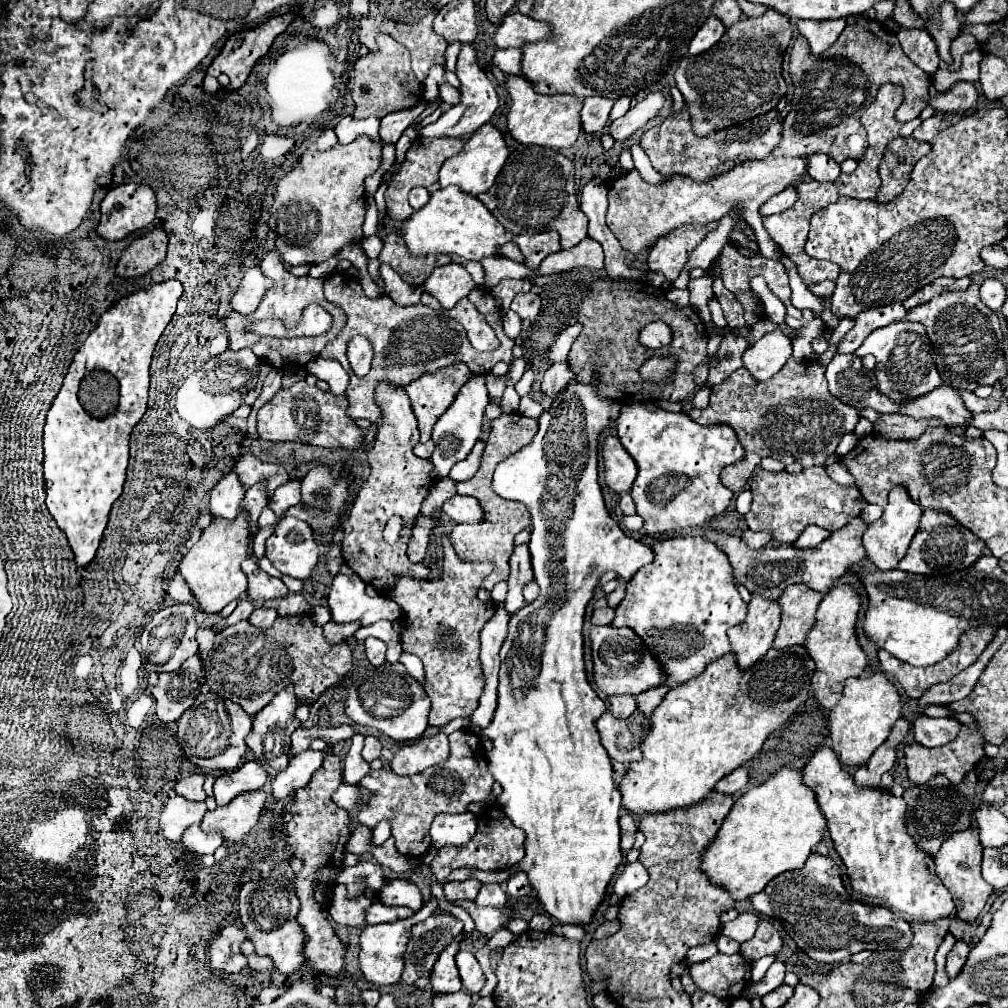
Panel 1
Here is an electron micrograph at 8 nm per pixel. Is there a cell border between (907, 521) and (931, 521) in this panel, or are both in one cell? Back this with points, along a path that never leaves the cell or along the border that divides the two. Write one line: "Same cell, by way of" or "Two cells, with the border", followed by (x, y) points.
Two cells, with the border (897, 569), (900, 560), (907, 554), (912, 538), (914, 538), (918, 531), (923, 511)

